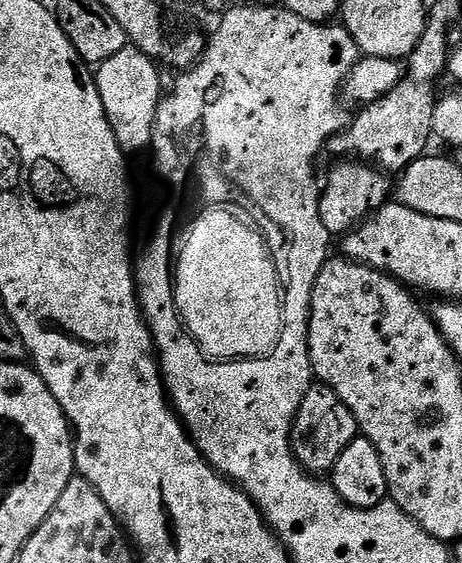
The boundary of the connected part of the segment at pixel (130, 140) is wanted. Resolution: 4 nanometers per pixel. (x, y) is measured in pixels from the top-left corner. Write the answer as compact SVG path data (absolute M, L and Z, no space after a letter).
M132 44L125 45L122 50L115 52L115 56L111 56L111 60L96 67L95 77L99 100L103 100L103 112L111 124L111 132L115 132L119 148L126 156L140 155L155 142L153 125L163 97L159 88L159 74L158 63Z

